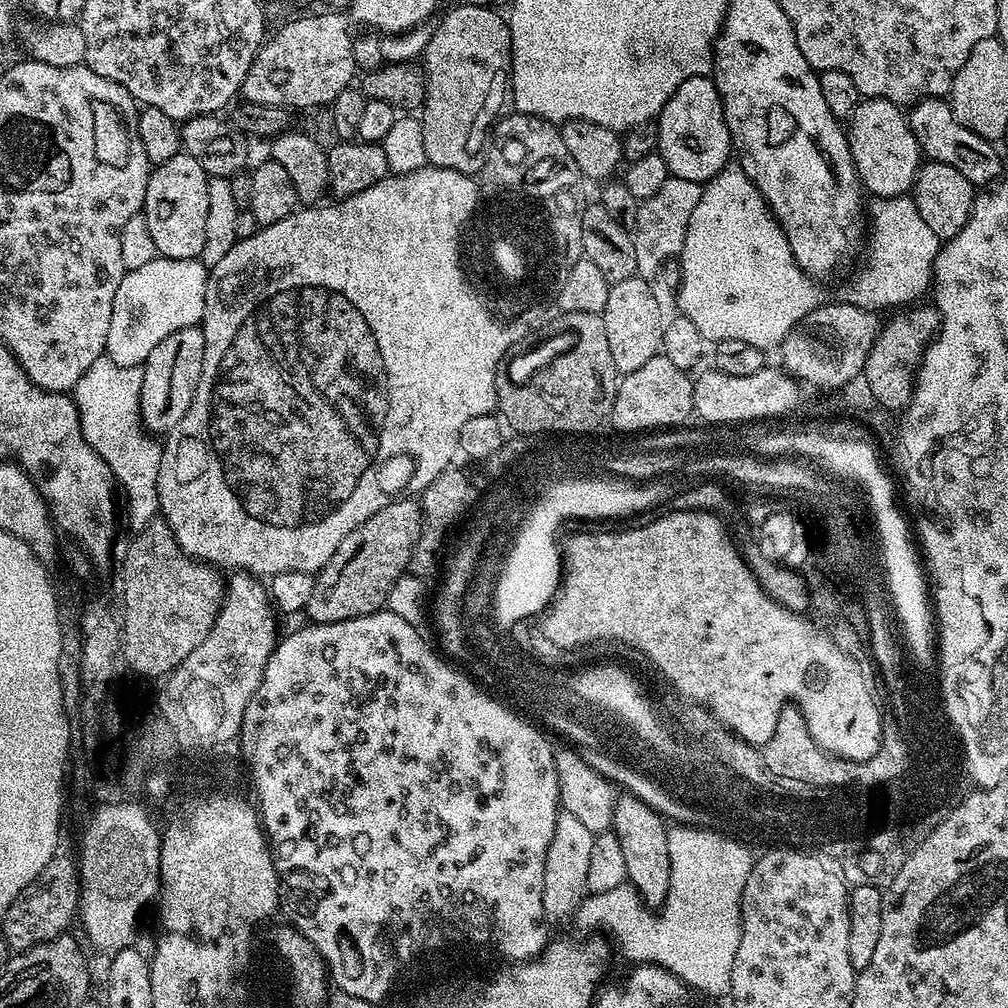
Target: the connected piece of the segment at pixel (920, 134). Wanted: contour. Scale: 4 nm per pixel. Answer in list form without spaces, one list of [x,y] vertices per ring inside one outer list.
[[[947,99],[918,100],[907,109],[906,115],[921,153],[928,160],[946,162],[946,166],[954,166],[954,170],[959,170],[973,186],[992,186],[999,181],[1002,169],[1000,156],[996,153],[997,145],[966,130],[966,126],[962,126],[952,113],[952,105]]]

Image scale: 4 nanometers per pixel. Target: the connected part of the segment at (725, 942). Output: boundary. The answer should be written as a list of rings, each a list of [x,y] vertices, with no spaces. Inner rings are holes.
[[[679,824],[669,827],[668,841],[666,842],[666,850],[669,851],[670,856],[670,890],[668,891],[668,897],[665,898],[662,907],[659,909],[664,913],[664,920],[660,920],[660,924],[652,924],[652,964],[658,965],[660,968],[665,968],[667,972],[673,972],[679,980],[683,980],[689,988],[695,990],[697,993],[703,994],[705,992],[708,996],[724,996],[727,997],[732,990],[732,971],[734,970],[734,954],[738,954],[738,942],[740,941],[740,903],[742,902],[742,890],[746,886],[746,878],[750,878],[750,870],[754,863],[753,853],[748,853],[749,850],[739,839],[733,838],[723,832],[713,831],[711,828],[692,827],[689,824]]]

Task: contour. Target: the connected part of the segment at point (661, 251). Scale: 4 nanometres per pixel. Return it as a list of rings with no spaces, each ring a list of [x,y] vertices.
[[[669,175],[666,182],[650,198],[640,201],[638,222],[632,232],[632,245],[636,259],[636,275],[649,282],[655,281],[660,267],[667,260],[675,261],[686,242],[686,230],[690,226],[690,214],[694,214],[694,206],[698,206],[698,198],[702,198],[702,185],[690,182],[686,178]]]

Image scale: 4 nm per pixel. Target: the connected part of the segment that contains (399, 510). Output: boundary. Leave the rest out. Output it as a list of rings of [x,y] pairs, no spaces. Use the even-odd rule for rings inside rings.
[[[404,498],[392,501],[342,538],[338,550],[334,550],[324,567],[315,573],[316,585],[306,609],[311,623],[346,622],[355,616],[369,616],[385,607],[389,591],[386,585],[395,583],[398,574],[411,565],[412,549],[420,536],[420,521],[414,518],[413,509],[412,512],[408,509],[408,502]]]

